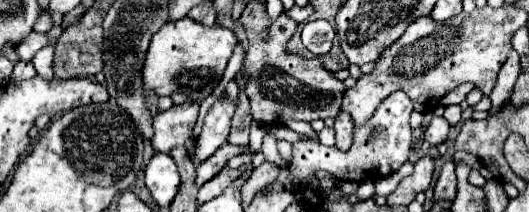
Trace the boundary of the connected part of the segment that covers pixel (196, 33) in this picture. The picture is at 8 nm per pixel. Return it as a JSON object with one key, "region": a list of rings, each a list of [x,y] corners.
{"region":[[[184,17],[180,21],[170,21],[170,23],[166,23],[166,27],[162,27],[152,37],[152,43],[150,43],[150,49],[146,55],[146,63],[144,63],[144,71],[142,71],[144,89],[154,89],[156,95],[172,95],[176,91],[186,91],[190,101],[202,101],[208,95],[212,95],[212,91],[220,83],[234,47],[236,47],[236,35],[218,23],[214,23],[212,27],[204,27],[202,23],[192,21],[190,17]]]}

